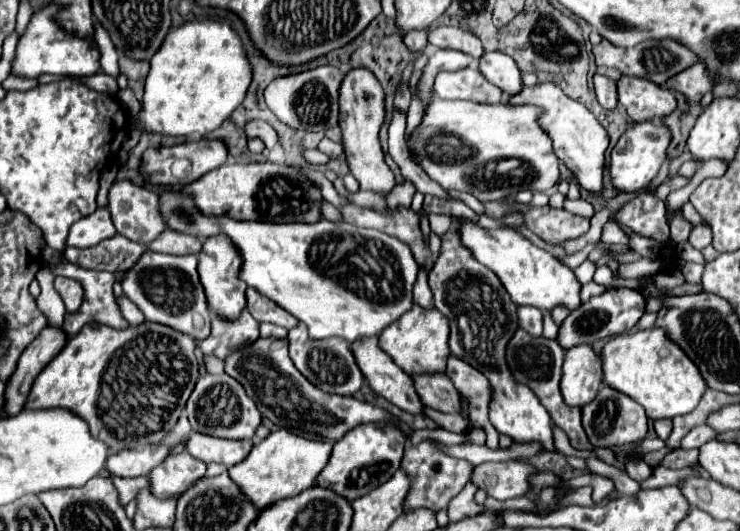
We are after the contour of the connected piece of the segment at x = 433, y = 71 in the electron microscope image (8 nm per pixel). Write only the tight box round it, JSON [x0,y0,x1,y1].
[422,49,472,95]

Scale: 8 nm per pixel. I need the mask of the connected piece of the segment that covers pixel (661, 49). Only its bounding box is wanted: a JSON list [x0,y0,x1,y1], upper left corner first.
[594,39,702,85]

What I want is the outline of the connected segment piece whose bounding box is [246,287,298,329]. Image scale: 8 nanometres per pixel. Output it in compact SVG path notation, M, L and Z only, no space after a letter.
M252 287L246 291L246 297L248 297L248 311L254 315L254 319L268 321L286 329L296 327L298 321L288 311L284 311L282 307L278 307L274 301L266 299L264 295L258 295L258 291L254 291Z

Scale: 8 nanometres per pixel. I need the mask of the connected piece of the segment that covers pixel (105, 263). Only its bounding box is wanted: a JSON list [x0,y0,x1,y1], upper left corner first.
[66,235,144,273]

